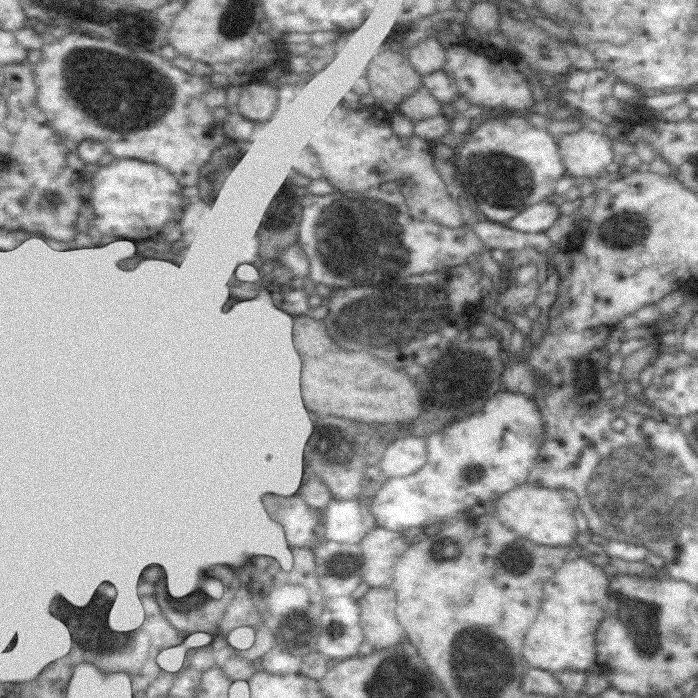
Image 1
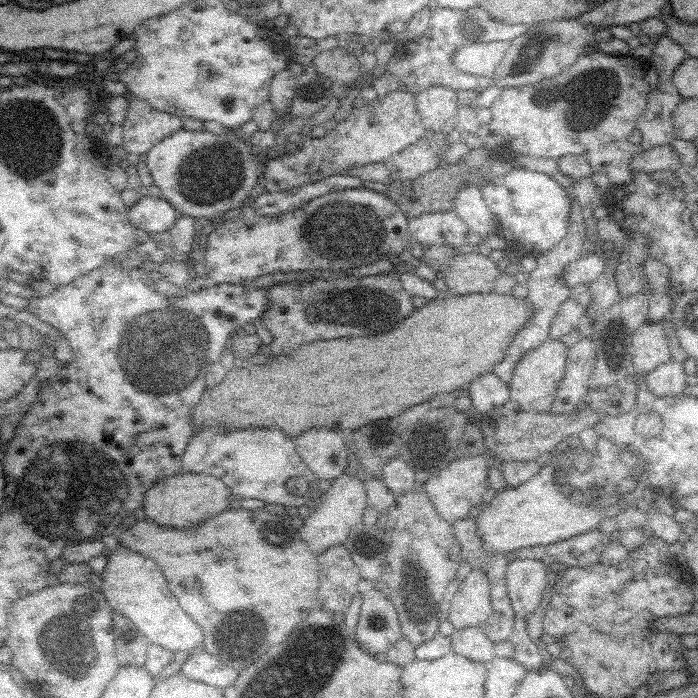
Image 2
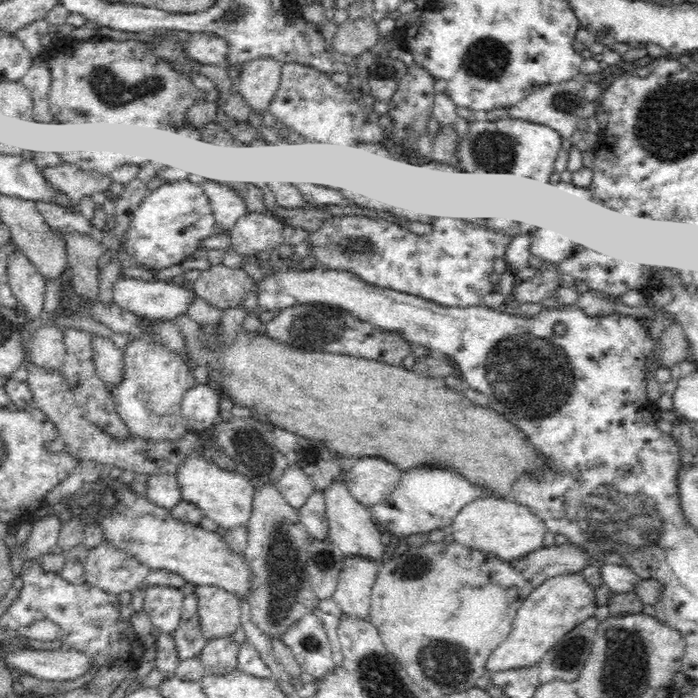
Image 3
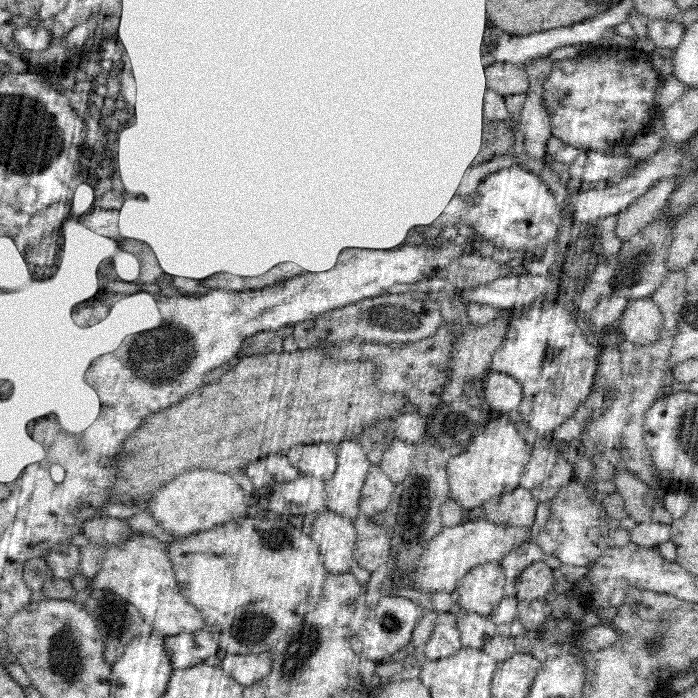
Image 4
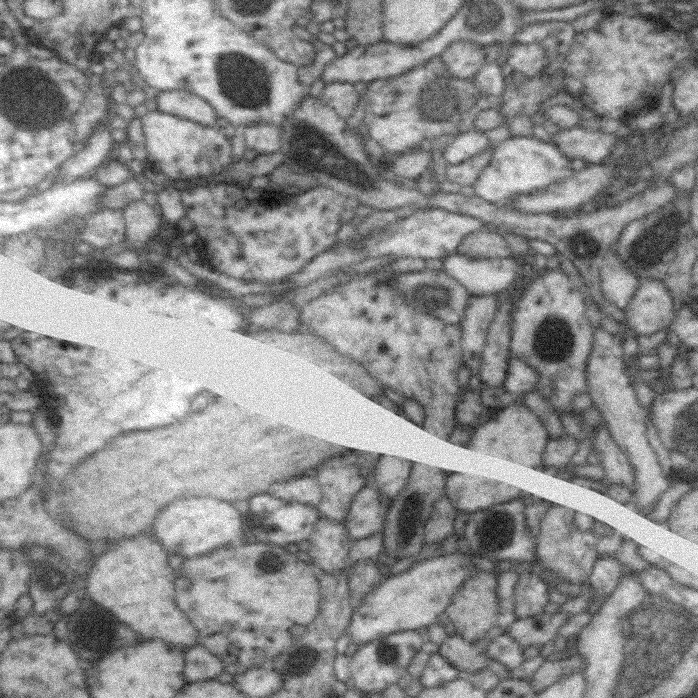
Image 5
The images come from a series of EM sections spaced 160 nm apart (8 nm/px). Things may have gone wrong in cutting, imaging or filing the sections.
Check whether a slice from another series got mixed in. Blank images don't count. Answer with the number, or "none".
none

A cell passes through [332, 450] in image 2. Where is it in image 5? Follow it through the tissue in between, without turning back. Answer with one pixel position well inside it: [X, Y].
[305, 490]

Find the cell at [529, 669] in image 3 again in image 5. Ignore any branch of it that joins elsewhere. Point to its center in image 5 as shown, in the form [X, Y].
[203, 666]

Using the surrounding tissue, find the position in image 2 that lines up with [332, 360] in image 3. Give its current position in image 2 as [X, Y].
[361, 343]

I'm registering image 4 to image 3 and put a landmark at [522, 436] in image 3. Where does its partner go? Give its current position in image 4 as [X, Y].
[169, 411]

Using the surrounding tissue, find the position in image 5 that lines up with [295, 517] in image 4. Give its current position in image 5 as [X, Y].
[285, 542]

